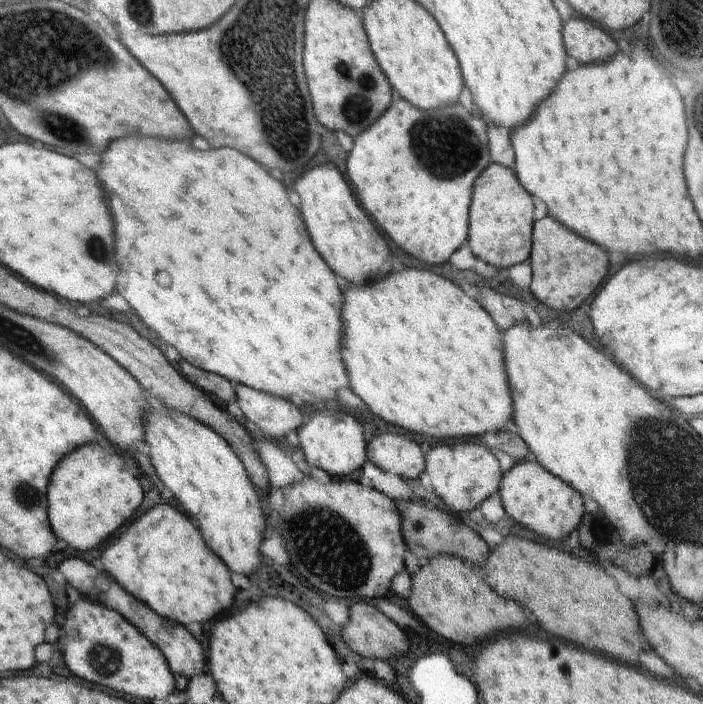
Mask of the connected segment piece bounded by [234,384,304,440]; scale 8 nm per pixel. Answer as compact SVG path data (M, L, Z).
M236 384L234 390L238 405L242 409L244 416L269 435L271 440L285 439L290 430L297 431L303 425L302 413L298 410L298 406L294 406L290 400L280 398L280 396L272 396L272 394L254 390L254 388L248 388L244 384Z

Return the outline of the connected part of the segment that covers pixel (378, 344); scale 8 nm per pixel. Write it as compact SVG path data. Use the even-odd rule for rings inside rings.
M406 268L402 272L392 272L390 276L386 276L380 282L372 282L366 286L354 286L352 290L350 286L346 290L342 290L344 294L344 306L342 306L342 344L340 344L340 354L342 354L342 362L346 366L346 374L350 380L350 388L362 398L362 402L380 418L400 426L408 428L412 432L420 432L426 436L434 436L434 438L456 438L456 436L480 436L486 430L498 430L504 426L504 420L510 418L510 394L506 388L506 378L502 372L502 344L500 344L500 336L498 336L498 328L494 326L492 318L478 306L476 300L472 300L468 294L464 294L458 286L454 286L452 282L448 282L446 278L434 274L434 272L426 272L420 268Z

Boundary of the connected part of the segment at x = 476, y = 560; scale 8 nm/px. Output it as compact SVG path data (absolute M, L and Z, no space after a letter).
M416 498L393 501L400 512L402 534L407 549L416 554L418 558L425 558L429 561L436 556L457 556L477 567L486 558L488 544L479 536L474 524L466 522L454 513L432 508L428 503Z

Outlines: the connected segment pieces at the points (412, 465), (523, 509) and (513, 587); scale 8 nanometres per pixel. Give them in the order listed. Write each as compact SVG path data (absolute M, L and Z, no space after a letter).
M396 432L376 434L367 443L367 459L374 466L405 480L419 480L425 471L424 451L408 434Z
M537 460L517 461L502 475L498 492L502 496L505 512L522 526L550 540L566 538L580 524L580 520L584 520L582 496L572 486L560 480L559 476L548 472Z
M510 534L488 554L484 570L486 582L494 592L528 606L538 624L551 634L586 648L602 650L630 664L636 664L638 652L648 648L638 626L634 604L618 590L616 580L598 564L590 564L554 546Z

